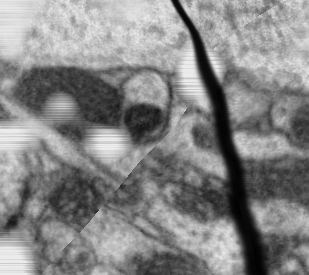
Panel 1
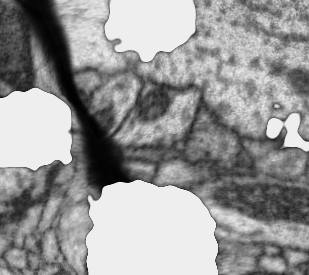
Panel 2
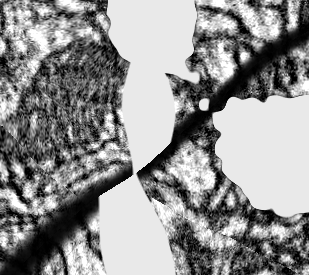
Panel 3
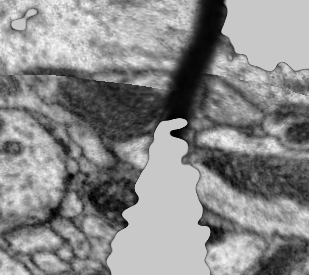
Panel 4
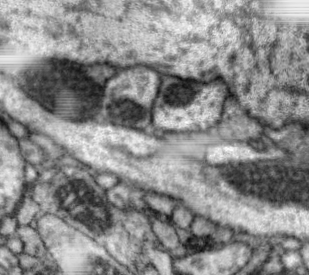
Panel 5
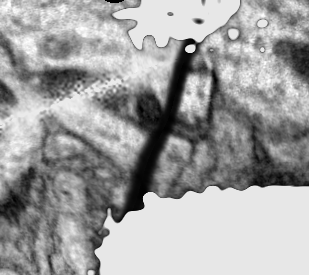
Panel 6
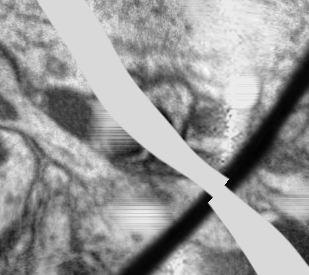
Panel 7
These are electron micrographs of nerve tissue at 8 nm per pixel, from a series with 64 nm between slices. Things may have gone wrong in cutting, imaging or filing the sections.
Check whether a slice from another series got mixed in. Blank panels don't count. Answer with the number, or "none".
3

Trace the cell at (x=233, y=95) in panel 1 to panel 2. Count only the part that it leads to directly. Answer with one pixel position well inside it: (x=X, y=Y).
(x=209, y=144)

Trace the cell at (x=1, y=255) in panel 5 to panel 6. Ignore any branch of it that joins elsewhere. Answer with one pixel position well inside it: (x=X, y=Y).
(x=12, y=255)

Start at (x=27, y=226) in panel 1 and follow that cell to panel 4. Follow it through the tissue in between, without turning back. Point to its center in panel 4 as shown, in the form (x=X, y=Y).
(x=65, y=229)

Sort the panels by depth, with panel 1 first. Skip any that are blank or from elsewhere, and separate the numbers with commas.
1, 4, 5, 2, 6, 7

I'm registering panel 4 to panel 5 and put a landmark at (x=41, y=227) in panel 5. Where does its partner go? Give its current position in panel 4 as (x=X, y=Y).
(x=83, y=232)

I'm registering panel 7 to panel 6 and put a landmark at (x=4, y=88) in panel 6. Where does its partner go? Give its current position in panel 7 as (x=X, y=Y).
(x=7, y=106)

